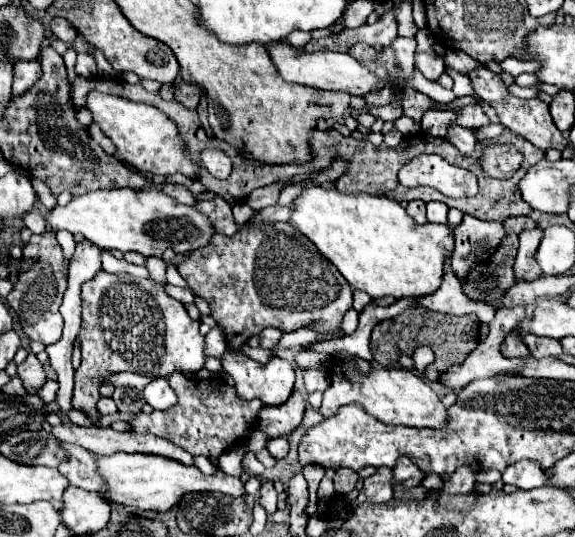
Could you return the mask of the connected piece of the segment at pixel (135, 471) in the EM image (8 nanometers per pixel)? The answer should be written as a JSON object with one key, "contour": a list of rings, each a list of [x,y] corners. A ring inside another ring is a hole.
{"contour":[[[113,453],[113,455],[99,455],[97,457],[97,473],[105,479],[107,491],[101,493],[105,501],[121,501],[121,505],[133,505],[139,509],[155,509],[155,511],[169,511],[183,493],[193,491],[221,491],[231,497],[241,497],[245,493],[245,487],[241,479],[229,477],[221,471],[217,475],[203,475],[195,465],[179,465],[177,461],[163,459],[163,457],[151,457],[151,455],[139,455],[139,453]]]}

